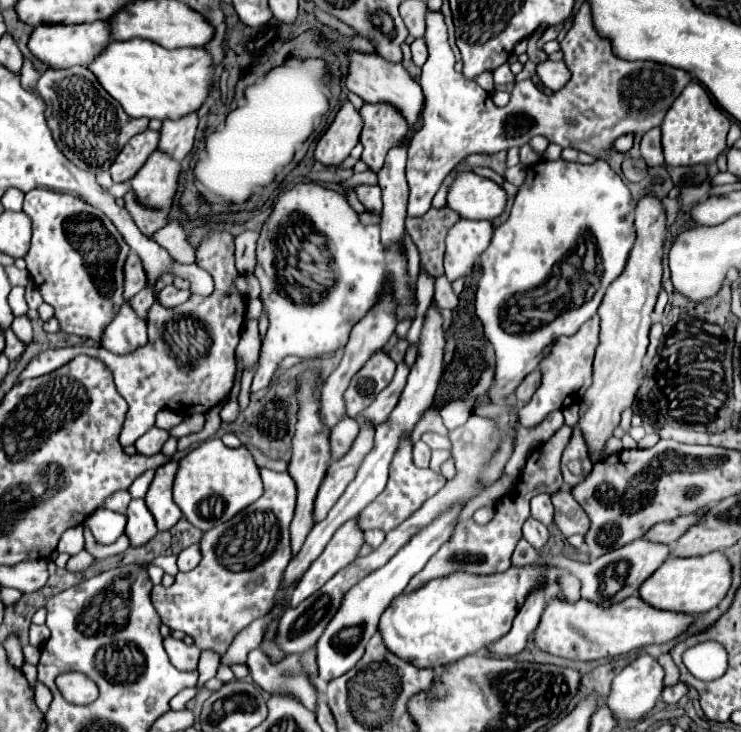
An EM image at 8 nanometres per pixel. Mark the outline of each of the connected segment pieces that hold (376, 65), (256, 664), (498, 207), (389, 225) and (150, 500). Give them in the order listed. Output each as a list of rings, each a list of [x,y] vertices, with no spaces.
[[[348,50],[346,86],[350,92],[358,94],[366,102],[372,102],[372,104],[388,102],[388,104],[396,106],[402,112],[402,116],[406,118],[408,126],[412,126],[420,120],[422,102],[424,102],[420,84],[410,78],[410,74],[404,70],[402,64],[392,64],[392,62],[380,58],[380,54],[376,54],[376,52],[366,54],[366,52],[358,52],[358,50]]]
[[[252,650],[248,654],[246,664],[250,668],[252,680],[270,694],[278,694],[278,692],[292,694],[298,700],[302,700],[302,704],[308,710],[316,710],[318,690],[302,672],[296,654],[290,654],[278,664],[270,664],[270,660],[262,650]]]
[[[456,170],[446,204],[462,218],[494,220],[506,206],[506,192],[496,182],[482,178],[472,170]]]
[[[422,122],[416,124],[416,128],[410,128],[406,132],[404,142],[400,146],[394,146],[386,154],[386,162],[382,170],[378,172],[378,186],[382,188],[382,202],[384,202],[382,222],[380,222],[384,244],[398,242],[404,248],[402,236],[406,232],[404,220],[406,220],[406,204],[408,204],[408,184],[406,184],[406,174],[404,174],[406,150],[414,132],[420,126]]]
[[[172,460],[172,462],[160,466],[156,470],[156,476],[144,498],[150,512],[156,518],[158,530],[168,530],[182,518],[180,508],[172,500],[172,484],[174,484],[176,470],[178,470],[178,460]]]

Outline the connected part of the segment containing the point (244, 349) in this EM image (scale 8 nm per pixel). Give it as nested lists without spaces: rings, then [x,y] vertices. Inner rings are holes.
[[[250,320],[244,326],[240,344],[236,348],[236,356],[242,364],[242,372],[250,370],[254,366],[254,362],[258,360],[258,352],[260,352],[260,334],[258,334],[258,322]]]

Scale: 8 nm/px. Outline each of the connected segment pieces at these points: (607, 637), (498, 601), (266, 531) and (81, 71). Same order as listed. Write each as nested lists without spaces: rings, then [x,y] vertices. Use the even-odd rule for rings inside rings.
[[[558,596],[548,600],[548,606],[534,632],[534,644],[552,656],[568,660],[600,660],[628,654],[630,650],[650,644],[664,644],[682,634],[694,618],[688,614],[664,612],[648,606],[640,596],[624,598],[612,606],[600,606],[590,600],[568,602]]]
[[[512,566],[506,572],[490,576],[452,572],[452,576],[430,580],[424,588],[416,588],[416,592],[396,596],[380,616],[378,632],[394,656],[416,664],[416,668],[442,668],[506,636],[528,592],[552,580],[556,572],[558,570],[546,566]]]
[[[260,468],[260,476],[264,482],[264,496],[260,496],[254,504],[250,504],[244,512],[240,512],[232,520],[204,532],[204,536],[200,540],[200,552],[202,552],[200,564],[190,572],[176,574],[176,582],[170,588],[164,588],[162,584],[158,584],[152,590],[152,604],[154,604],[160,620],[170,630],[182,630],[194,638],[194,646],[186,646],[182,640],[174,640],[171,635],[164,638],[164,650],[166,650],[170,662],[178,670],[196,670],[198,656],[206,648],[212,648],[218,654],[224,654],[228,650],[230,642],[234,640],[234,636],[242,628],[246,628],[252,620],[266,616],[270,612],[270,608],[274,606],[274,596],[278,592],[282,572],[292,558],[288,526],[292,522],[294,508],[296,508],[296,484],[288,476],[288,472],[274,472],[268,468]],[[226,566],[244,566],[244,570],[232,572]]]
[[[84,66],[46,70],[38,80],[38,94],[46,102],[46,120],[56,146],[68,160],[88,172],[104,172],[128,140],[148,128],[148,118],[130,118]]]

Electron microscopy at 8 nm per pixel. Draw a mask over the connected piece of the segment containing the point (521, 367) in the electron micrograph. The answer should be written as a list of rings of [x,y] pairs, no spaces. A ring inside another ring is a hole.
[[[540,160],[526,168],[526,178],[522,186],[518,188],[518,194],[514,198],[510,216],[506,222],[502,222],[492,236],[492,244],[482,252],[480,264],[482,264],[482,276],[478,280],[476,290],[476,316],[482,320],[484,336],[492,342],[496,350],[496,380],[488,390],[488,400],[492,404],[502,404],[518,384],[538,368],[540,360],[548,356],[550,346],[560,336],[572,336],[586,320],[590,320],[606,292],[606,288],[622,274],[628,254],[636,240],[634,230],[634,210],[636,202],[630,196],[628,186],[620,180],[620,176],[604,162],[596,160],[594,164],[578,164],[578,162],[566,162],[566,160]],[[580,232],[592,232],[596,236],[596,244],[600,244],[600,292],[592,296],[590,300],[584,300],[580,306],[576,306],[570,298],[556,304],[556,286],[550,286],[552,270],[558,262],[562,262],[576,246]]]

